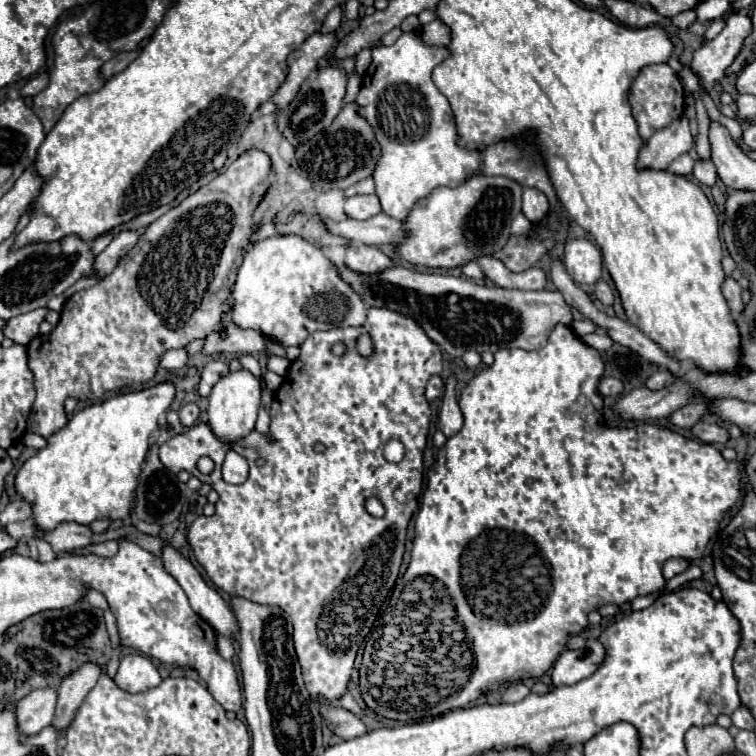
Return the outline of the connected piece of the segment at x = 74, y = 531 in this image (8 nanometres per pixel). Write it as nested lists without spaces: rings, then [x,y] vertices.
[[[61,523],[55,531],[51,531],[51,533],[37,531],[37,535],[41,539],[45,539],[47,543],[51,543],[53,551],[57,551],[57,553],[87,547],[91,543],[91,539],[93,539],[91,527],[79,525],[79,523]]]

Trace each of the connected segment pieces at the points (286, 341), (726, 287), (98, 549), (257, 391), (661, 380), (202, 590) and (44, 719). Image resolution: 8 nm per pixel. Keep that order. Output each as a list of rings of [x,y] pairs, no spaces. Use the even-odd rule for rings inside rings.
[[[269,237],[245,253],[231,289],[231,317],[239,329],[263,331],[283,347],[301,345],[315,329],[359,327],[365,323],[365,305],[339,279],[335,265],[317,245],[295,237]]]
[[[727,277],[725,279],[725,283],[723,283],[723,297],[727,299],[729,309],[733,313],[743,313],[745,305],[741,301],[741,287],[739,287],[739,283],[733,277]]]
[[[105,541],[105,543],[99,543],[99,545],[89,545],[87,551],[95,553],[95,555],[101,555],[101,557],[113,557],[117,553],[117,541]]]
[[[241,369],[237,373],[225,375],[211,391],[209,395],[209,407],[207,407],[207,425],[211,427],[213,435],[221,439],[227,445],[233,445],[247,437],[257,421],[257,411],[261,405],[261,387],[259,379],[253,377],[249,371]]]
[[[655,371],[655,373],[647,379],[645,387],[651,389],[651,391],[659,391],[659,389],[671,385],[673,379],[675,379],[675,377],[673,377],[673,375],[667,375],[667,371]]]
[[[171,545],[163,549],[163,565],[183,587],[195,613],[199,613],[217,633],[227,637],[235,635],[235,615],[231,615],[227,601],[215,589],[211,589],[199,571]]]
[[[35,689],[25,699],[21,699],[15,709],[17,731],[31,737],[41,733],[41,729],[49,727],[55,711],[55,699],[55,689]]]

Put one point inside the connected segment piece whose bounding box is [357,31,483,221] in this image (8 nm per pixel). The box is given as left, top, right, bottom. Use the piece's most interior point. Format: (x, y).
(412, 118)

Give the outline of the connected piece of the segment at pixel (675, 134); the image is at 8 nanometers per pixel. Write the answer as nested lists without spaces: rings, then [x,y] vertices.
[[[679,117],[675,123],[657,131],[647,139],[637,157],[637,169],[665,169],[673,159],[687,153],[693,147],[687,117]]]

